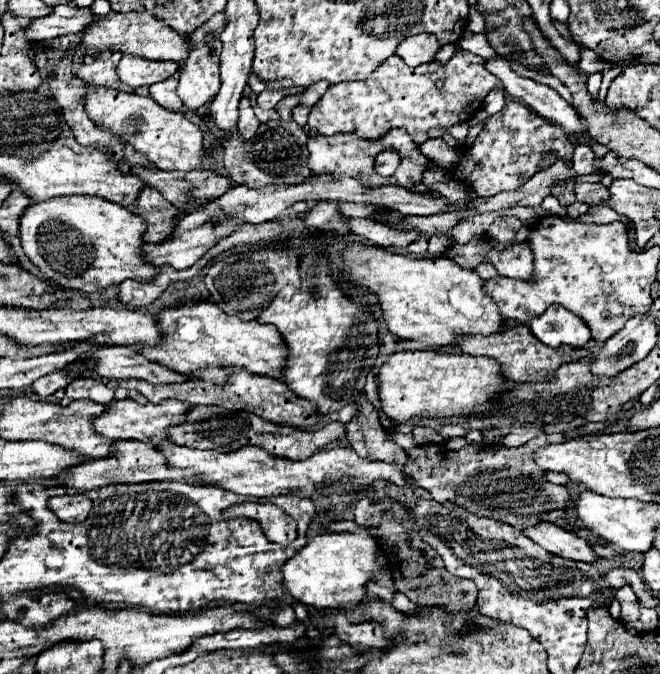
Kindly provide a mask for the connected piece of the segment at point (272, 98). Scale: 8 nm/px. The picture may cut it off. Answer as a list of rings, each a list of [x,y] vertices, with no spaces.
[[[287,88],[287,90],[263,90],[259,96],[257,96],[257,106],[259,108],[275,108],[275,104],[287,96],[287,94],[299,94],[303,92],[305,88]]]

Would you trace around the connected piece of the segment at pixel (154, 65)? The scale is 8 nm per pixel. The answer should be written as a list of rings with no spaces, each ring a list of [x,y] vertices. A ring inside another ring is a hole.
[[[123,56],[117,64],[117,76],[123,84],[131,88],[139,86],[151,86],[155,82],[161,82],[175,74],[179,70],[179,64],[173,60],[145,60],[145,58],[127,58]]]

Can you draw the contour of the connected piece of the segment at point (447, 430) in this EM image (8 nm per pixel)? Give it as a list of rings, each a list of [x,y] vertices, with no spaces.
[[[449,424],[449,426],[439,428],[439,434],[441,434],[445,440],[455,438],[455,436],[465,436],[467,432],[469,432],[469,430],[467,430],[467,428],[463,428],[463,426],[459,426],[459,424]]]

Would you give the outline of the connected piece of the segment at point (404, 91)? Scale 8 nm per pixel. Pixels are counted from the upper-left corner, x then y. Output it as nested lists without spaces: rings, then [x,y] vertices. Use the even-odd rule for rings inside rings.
[[[467,50],[455,52],[445,64],[431,60],[421,66],[415,66],[415,68],[409,68],[403,62],[403,58],[393,54],[379,68],[375,68],[375,72],[371,72],[369,78],[355,80],[355,82],[339,82],[339,84],[329,86],[327,92],[321,96],[321,100],[311,108],[307,124],[311,126],[311,130],[315,130],[319,134],[355,132],[361,138],[379,138],[389,128],[405,128],[417,144],[423,144],[427,140],[427,132],[431,128],[449,130],[455,124],[467,122],[473,112],[481,110],[485,96],[495,88],[503,90],[501,80],[495,74],[487,72],[485,60],[481,56],[475,56]]]

